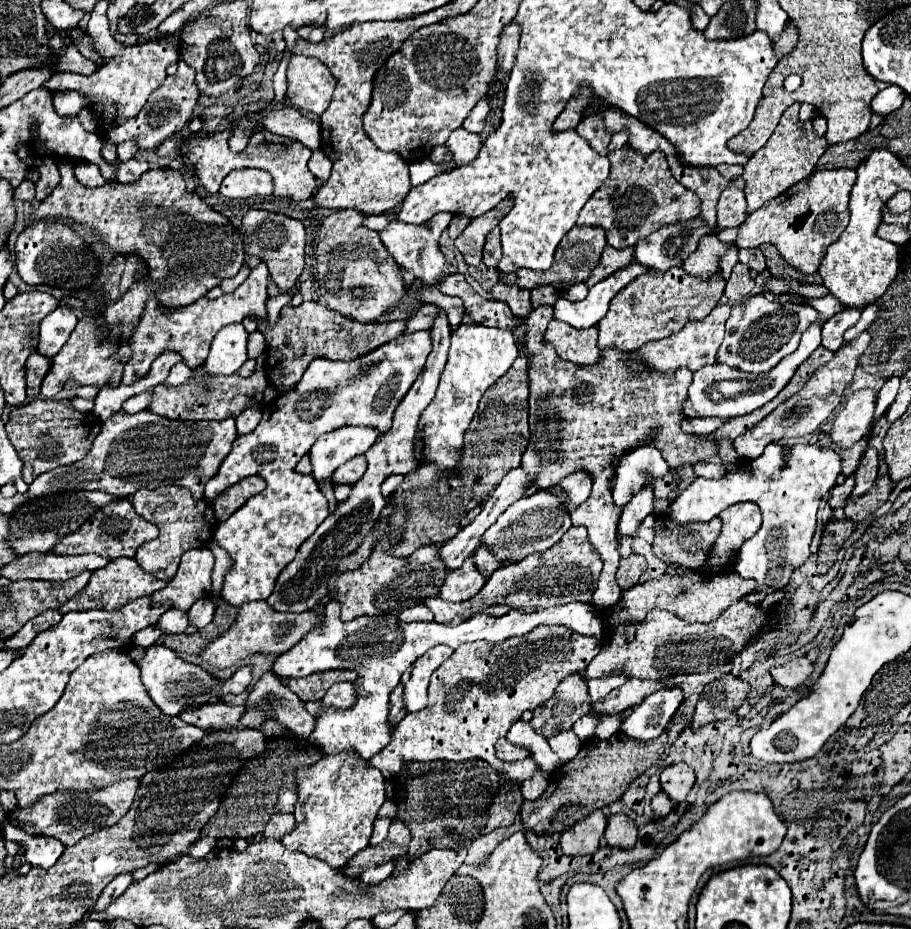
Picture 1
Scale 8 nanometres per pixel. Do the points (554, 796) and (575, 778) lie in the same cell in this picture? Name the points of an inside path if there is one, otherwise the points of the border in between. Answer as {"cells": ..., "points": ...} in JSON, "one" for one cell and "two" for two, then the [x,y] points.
{"cells":"one","points":[[569,790]]}

